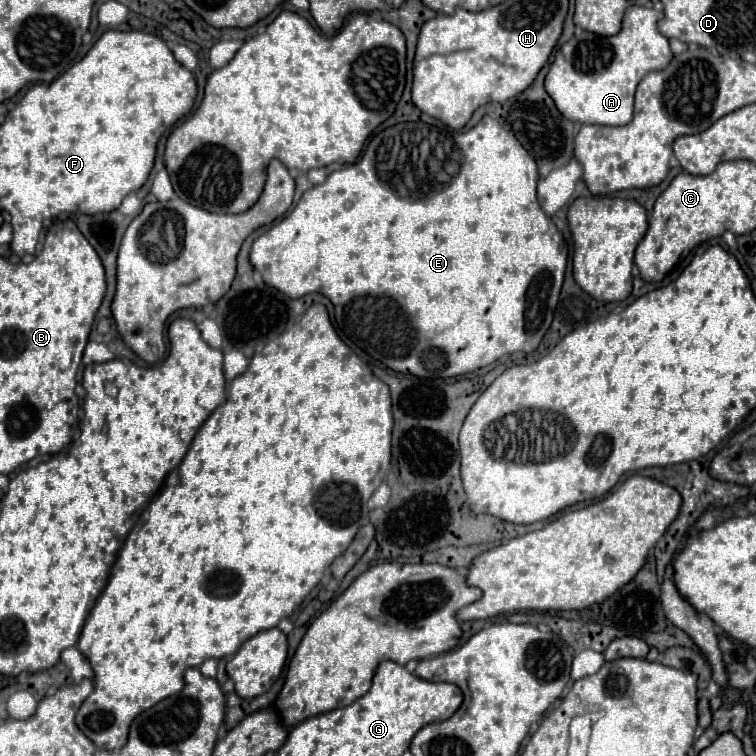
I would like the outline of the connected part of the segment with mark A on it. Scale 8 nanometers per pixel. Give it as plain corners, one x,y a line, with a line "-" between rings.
629,6
619,34
605,38
593,32
577,30
575,36
559,48
555,62
545,78
545,90
559,112
581,124
623,126
634,114
635,88
647,72
665,70
673,58
669,40
657,30
663,12
643,6

